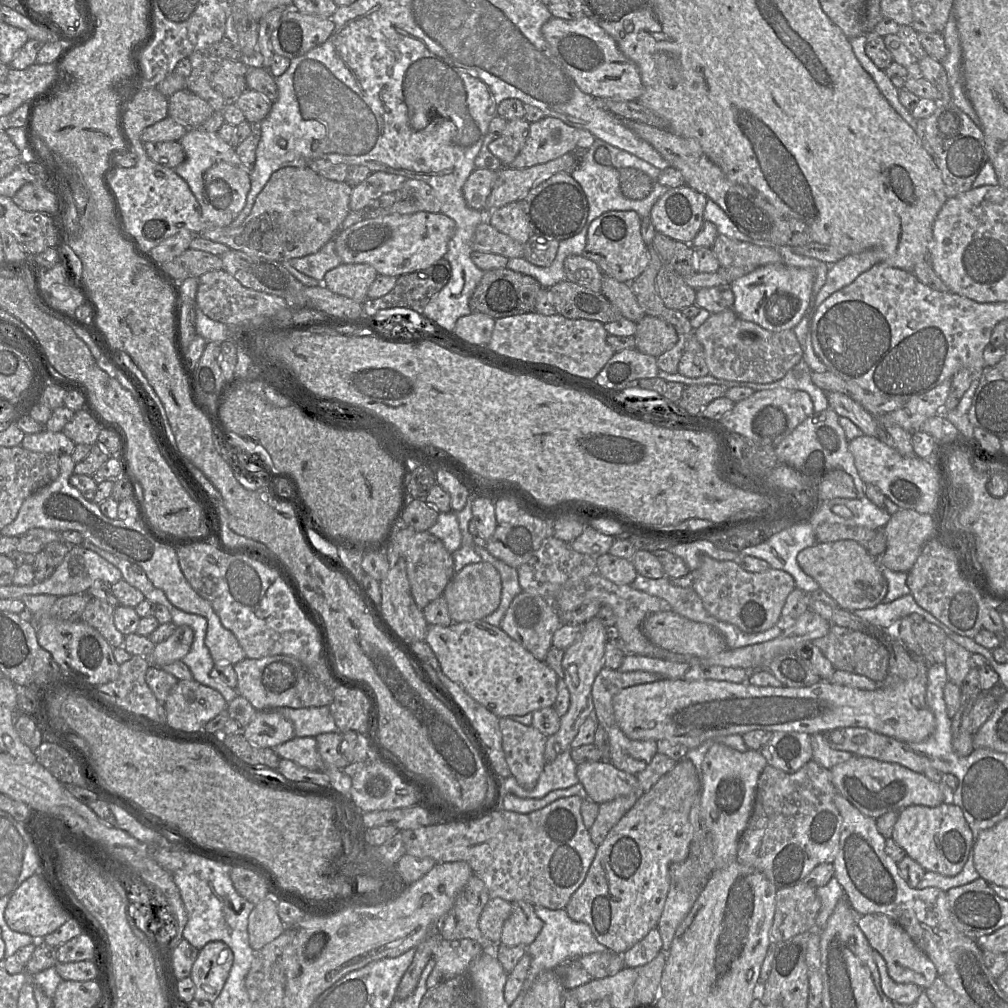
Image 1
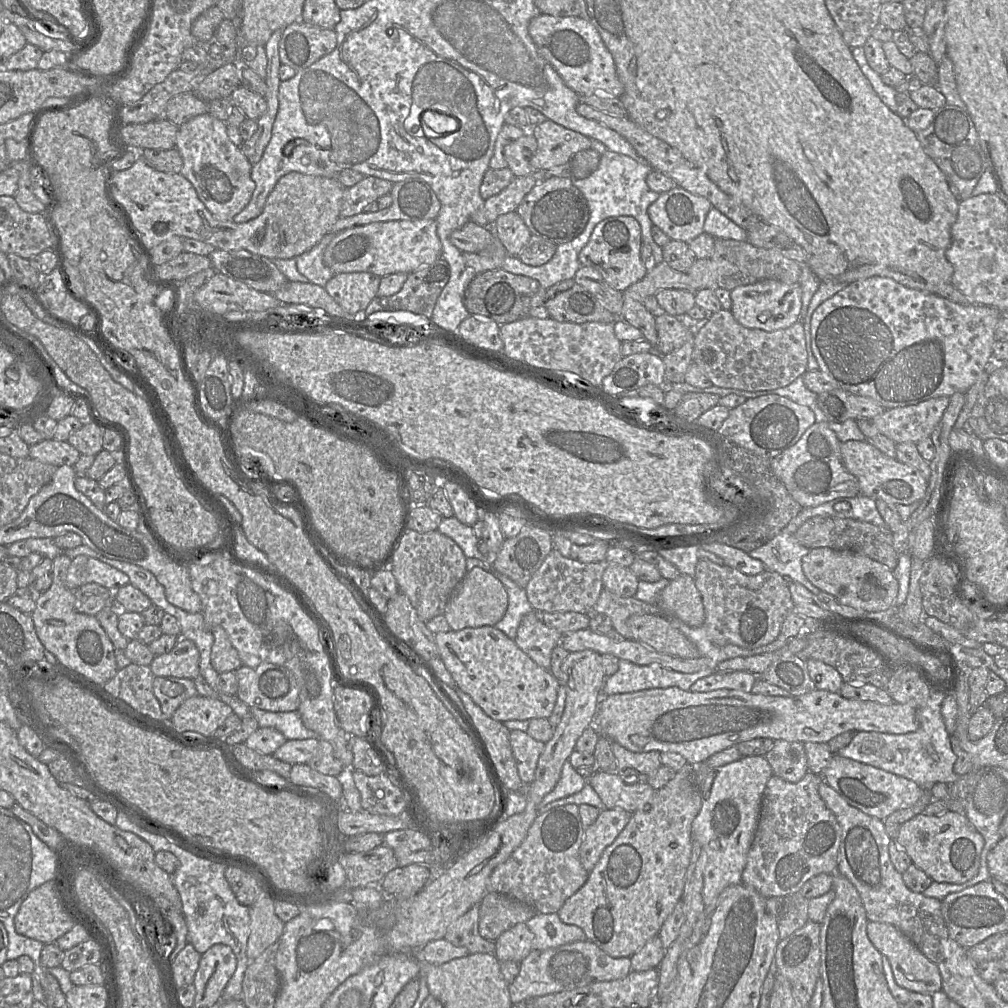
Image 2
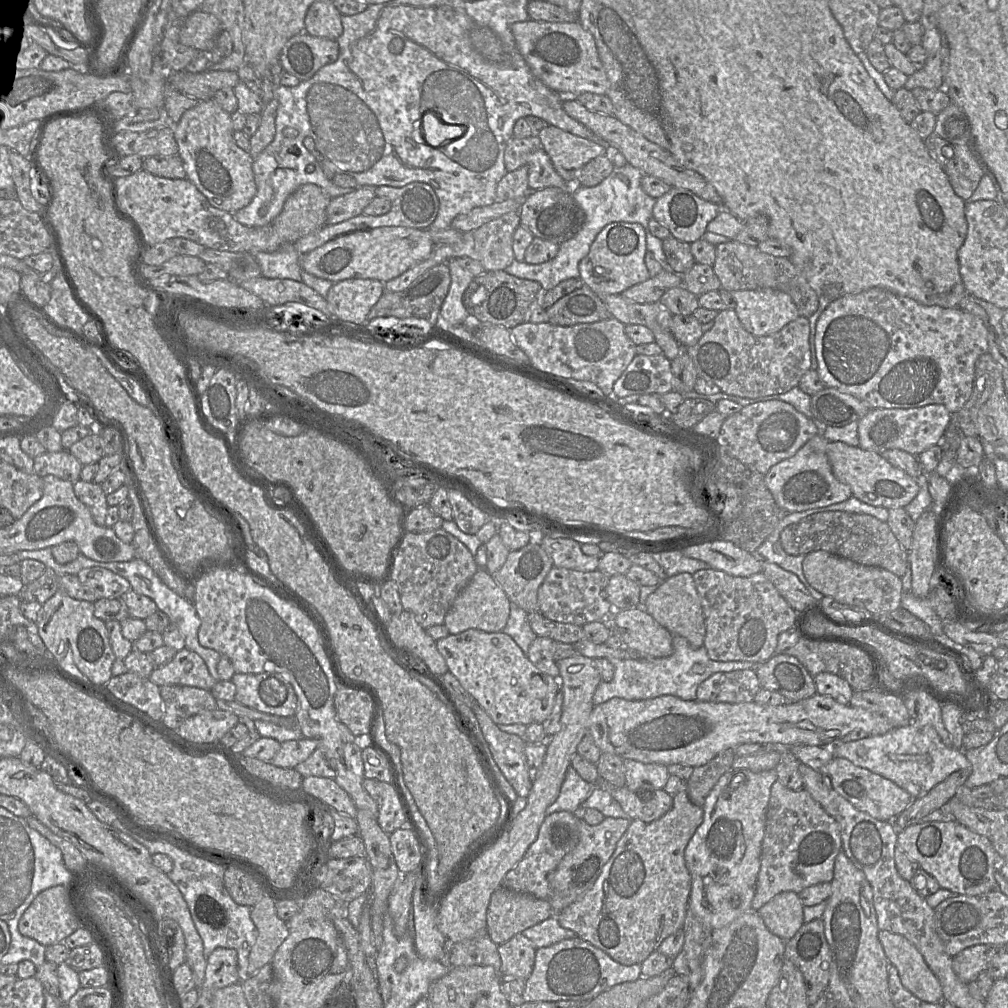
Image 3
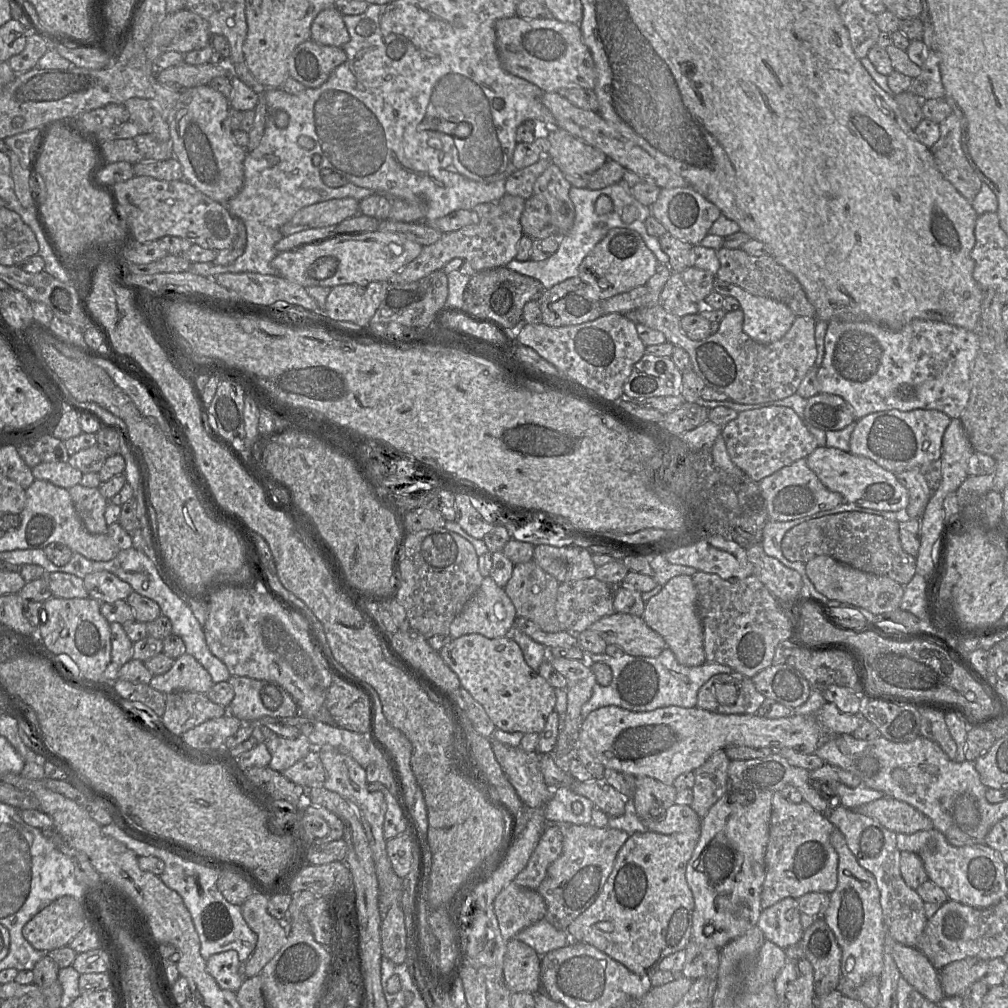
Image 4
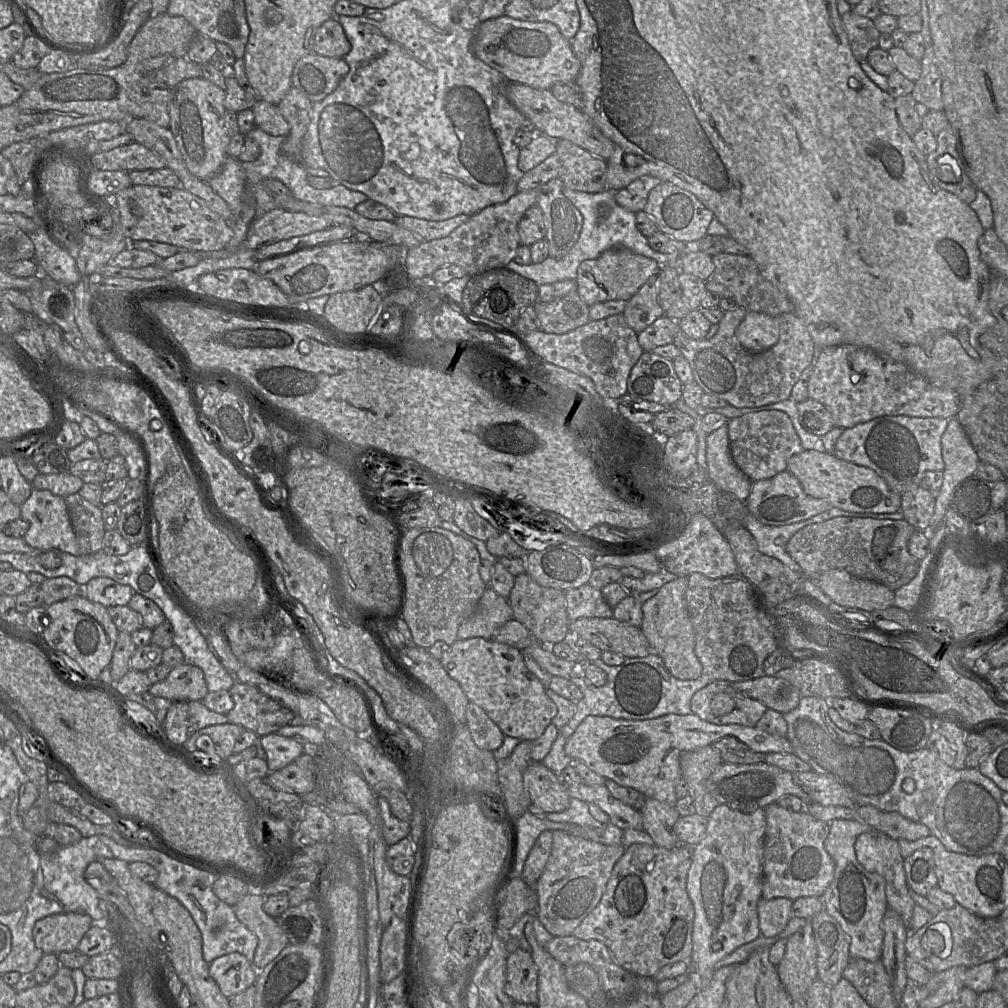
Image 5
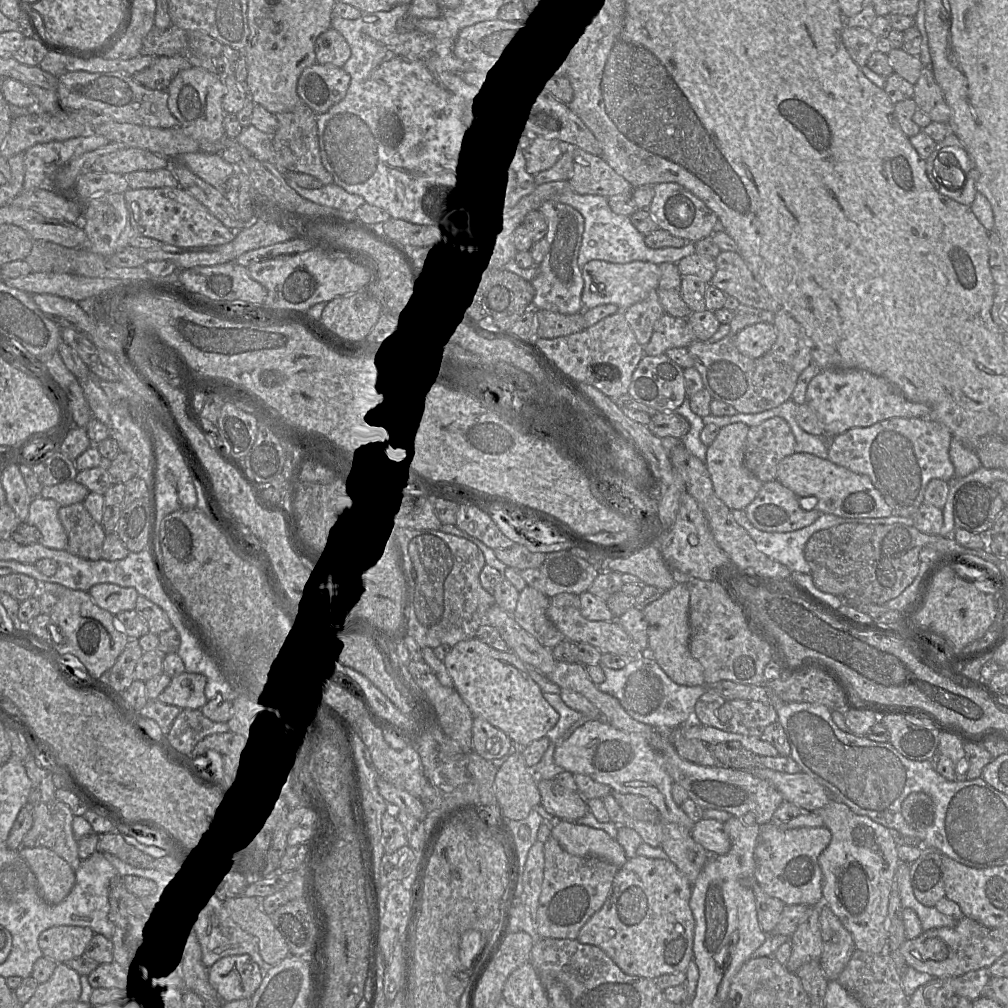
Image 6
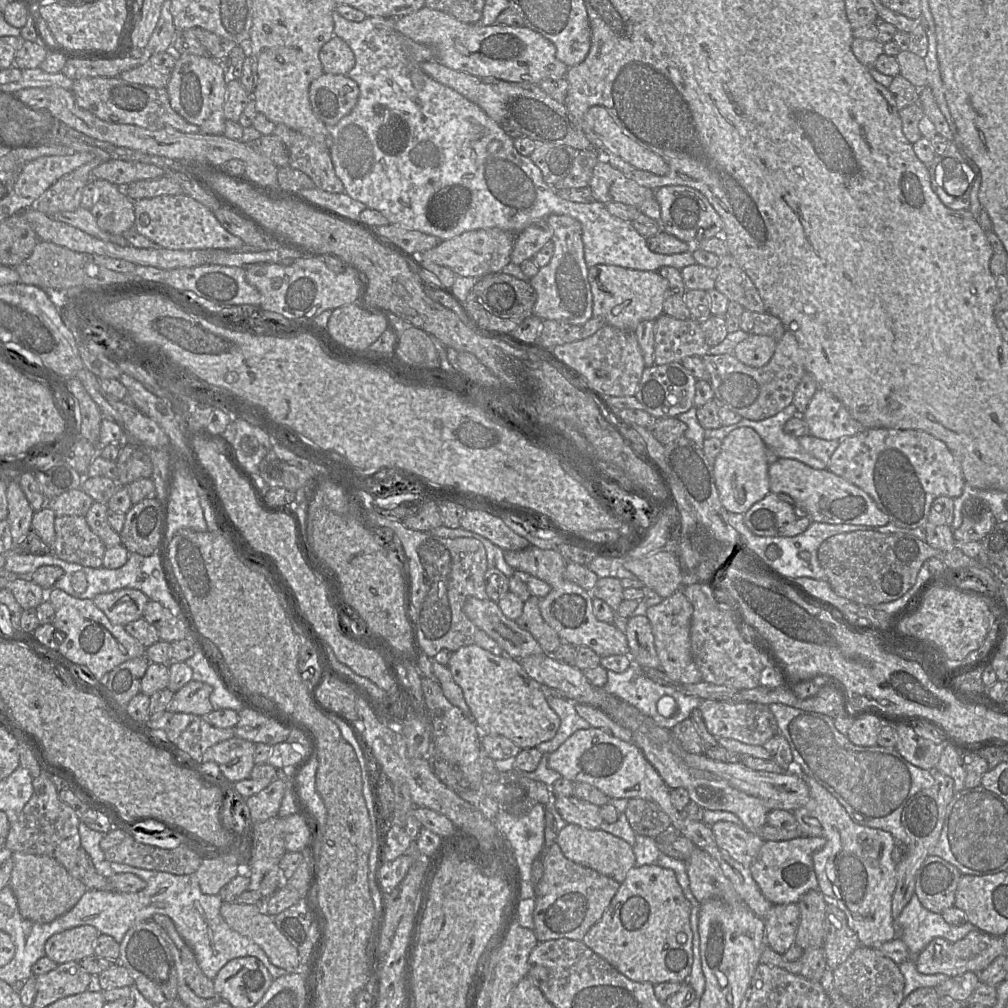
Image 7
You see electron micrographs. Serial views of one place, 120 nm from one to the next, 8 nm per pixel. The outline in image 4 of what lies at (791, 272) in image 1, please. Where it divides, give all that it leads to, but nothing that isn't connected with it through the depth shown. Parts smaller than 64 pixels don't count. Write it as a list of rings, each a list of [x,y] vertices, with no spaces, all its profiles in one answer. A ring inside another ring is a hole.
[[[715,277],[713,290],[734,297],[743,311],[743,331],[754,341],[769,344],[780,340],[791,328],[796,316],[784,303],[754,296],[737,285]]]

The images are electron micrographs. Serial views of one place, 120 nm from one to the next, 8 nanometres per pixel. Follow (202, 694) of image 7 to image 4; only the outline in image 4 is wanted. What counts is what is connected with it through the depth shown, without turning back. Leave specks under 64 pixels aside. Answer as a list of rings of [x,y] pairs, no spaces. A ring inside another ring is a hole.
[[[185,653],[174,660],[171,669],[154,675],[149,685],[164,694],[190,691],[207,694],[213,681],[208,671],[191,655]]]

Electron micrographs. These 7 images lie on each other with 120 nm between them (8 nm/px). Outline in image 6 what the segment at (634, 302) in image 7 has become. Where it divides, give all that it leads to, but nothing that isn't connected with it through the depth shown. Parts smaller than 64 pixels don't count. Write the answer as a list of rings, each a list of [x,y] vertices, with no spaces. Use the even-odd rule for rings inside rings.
[[[591,260],[581,268],[583,291],[581,302],[584,309],[603,304],[616,304],[620,310],[644,300],[651,291],[657,290],[661,278],[659,266],[652,262],[633,261],[628,263],[610,263]]]

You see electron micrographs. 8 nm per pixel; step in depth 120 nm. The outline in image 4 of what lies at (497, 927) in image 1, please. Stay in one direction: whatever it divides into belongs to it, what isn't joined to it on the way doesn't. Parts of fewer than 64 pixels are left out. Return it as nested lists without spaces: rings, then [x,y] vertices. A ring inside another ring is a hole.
[[[508,884],[495,898],[494,911],[503,939],[508,942],[520,931],[545,918],[546,902],[537,890],[530,890],[516,885]]]

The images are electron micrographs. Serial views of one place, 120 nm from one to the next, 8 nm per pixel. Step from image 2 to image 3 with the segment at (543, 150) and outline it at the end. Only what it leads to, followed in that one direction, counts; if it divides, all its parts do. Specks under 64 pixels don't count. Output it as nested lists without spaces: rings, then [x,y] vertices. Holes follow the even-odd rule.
[[[552,125],[535,133],[556,172],[566,182],[575,181],[577,171],[591,159],[607,154],[604,146]]]

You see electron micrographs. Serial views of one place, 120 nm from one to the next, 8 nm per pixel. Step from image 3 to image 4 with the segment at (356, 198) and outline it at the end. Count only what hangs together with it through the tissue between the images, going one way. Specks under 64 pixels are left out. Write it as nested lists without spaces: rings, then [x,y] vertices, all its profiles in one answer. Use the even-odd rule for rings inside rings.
[[[354,198],[333,199],[313,204],[298,211],[281,227],[283,237],[308,230],[339,224],[359,213],[359,201]]]

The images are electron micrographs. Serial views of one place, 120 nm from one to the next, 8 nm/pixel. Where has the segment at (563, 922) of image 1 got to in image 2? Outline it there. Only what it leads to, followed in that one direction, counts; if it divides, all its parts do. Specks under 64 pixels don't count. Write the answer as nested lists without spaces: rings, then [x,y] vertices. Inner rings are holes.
[[[536,913],[526,924],[534,934],[533,950],[542,951],[576,941],[587,940],[581,928],[563,923],[558,913]]]

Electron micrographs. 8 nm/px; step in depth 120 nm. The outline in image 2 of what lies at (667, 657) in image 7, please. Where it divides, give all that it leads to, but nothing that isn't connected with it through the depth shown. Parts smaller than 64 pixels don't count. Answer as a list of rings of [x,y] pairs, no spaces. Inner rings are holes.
[[[679,574],[660,592],[657,605],[667,617],[676,617],[691,627],[702,626],[705,621],[701,594],[693,577]]]

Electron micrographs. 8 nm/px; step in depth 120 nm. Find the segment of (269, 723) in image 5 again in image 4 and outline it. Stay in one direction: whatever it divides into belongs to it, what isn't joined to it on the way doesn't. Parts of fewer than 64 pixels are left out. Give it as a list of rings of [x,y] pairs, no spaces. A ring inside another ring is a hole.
[[[230,676],[228,683],[234,690],[234,698],[226,709],[243,723],[258,722],[265,716],[293,717],[298,714],[292,696],[276,682]]]

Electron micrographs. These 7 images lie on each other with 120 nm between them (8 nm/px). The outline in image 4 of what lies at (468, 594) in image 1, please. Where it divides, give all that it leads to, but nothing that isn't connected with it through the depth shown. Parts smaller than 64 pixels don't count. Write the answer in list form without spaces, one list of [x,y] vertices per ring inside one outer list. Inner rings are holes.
[[[491,576],[484,577],[479,589],[465,604],[462,611],[450,624],[450,637],[456,639],[462,635],[477,633],[487,638],[499,638],[509,635],[517,613],[504,588],[498,586]]]

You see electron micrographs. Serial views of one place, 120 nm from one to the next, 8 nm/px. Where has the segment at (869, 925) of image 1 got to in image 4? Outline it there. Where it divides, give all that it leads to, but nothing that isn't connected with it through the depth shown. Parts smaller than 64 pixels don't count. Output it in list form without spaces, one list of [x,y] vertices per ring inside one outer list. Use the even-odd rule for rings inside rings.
[[[895,942],[892,956],[901,977],[917,992],[936,1004],[944,999],[939,971],[922,952]]]

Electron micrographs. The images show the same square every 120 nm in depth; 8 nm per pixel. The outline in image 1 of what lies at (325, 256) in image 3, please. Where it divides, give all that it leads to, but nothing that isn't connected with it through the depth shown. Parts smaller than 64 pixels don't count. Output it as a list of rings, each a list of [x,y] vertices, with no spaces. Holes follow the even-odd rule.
[[[416,212],[413,214],[390,214],[360,221],[342,232],[336,240],[336,252],[346,264],[366,263],[372,265],[378,274],[399,277],[430,267],[445,257],[448,243],[455,233],[455,222],[445,214]]]

